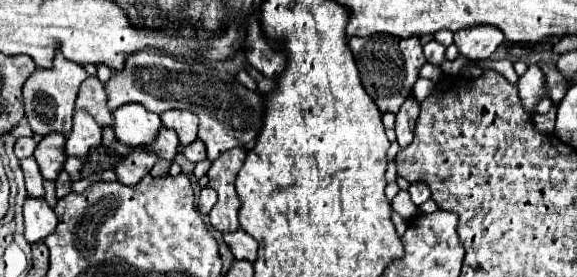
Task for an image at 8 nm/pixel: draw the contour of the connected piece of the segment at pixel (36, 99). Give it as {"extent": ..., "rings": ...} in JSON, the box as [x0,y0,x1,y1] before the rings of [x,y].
{"extent":[23,49,87,137],"rings":[[[57,49],[57,53],[55,53],[51,69],[35,69],[31,73],[31,77],[23,85],[23,103],[25,103],[25,117],[27,117],[33,133],[37,133],[41,137],[47,133],[53,133],[53,131],[67,135],[67,131],[71,129],[75,97],[77,97],[79,85],[83,83],[85,77],[87,77],[85,69],[81,65],[65,59],[61,49]]]}

